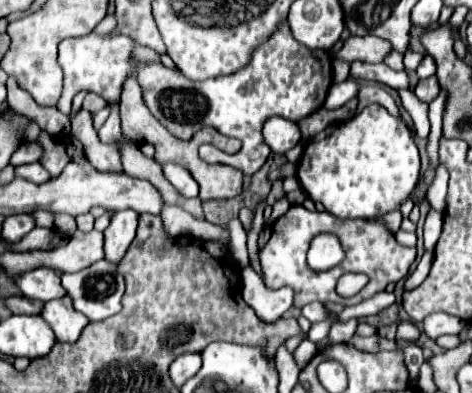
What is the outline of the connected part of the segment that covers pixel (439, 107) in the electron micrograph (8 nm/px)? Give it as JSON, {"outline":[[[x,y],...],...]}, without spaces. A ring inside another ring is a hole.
{"outline":[[[441,90],[439,96],[429,104],[428,117],[430,121],[430,134],[429,142],[427,142],[427,156],[429,156],[429,168],[425,170],[425,178],[423,178],[423,184],[419,188],[415,188],[415,192],[409,196],[413,202],[425,198],[429,186],[433,184],[433,178],[435,178],[435,172],[437,172],[437,166],[439,166],[439,140],[442,137],[442,120],[443,112],[445,112],[445,106],[447,106],[447,90]]]}

